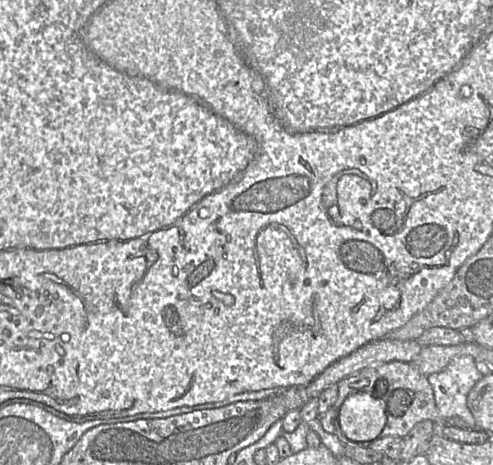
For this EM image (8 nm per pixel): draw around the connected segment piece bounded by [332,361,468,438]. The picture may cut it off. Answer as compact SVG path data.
M392 361L366 367L337 383L338 398L332 408L339 409L344 400L351 394L365 392L384 403L386 424L380 437L403 438L417 423L424 420L434 421L438 427L449 425L460 429L468 429L465 422L458 417L441 420L435 404L434 393L427 377L424 376L413 362Z

